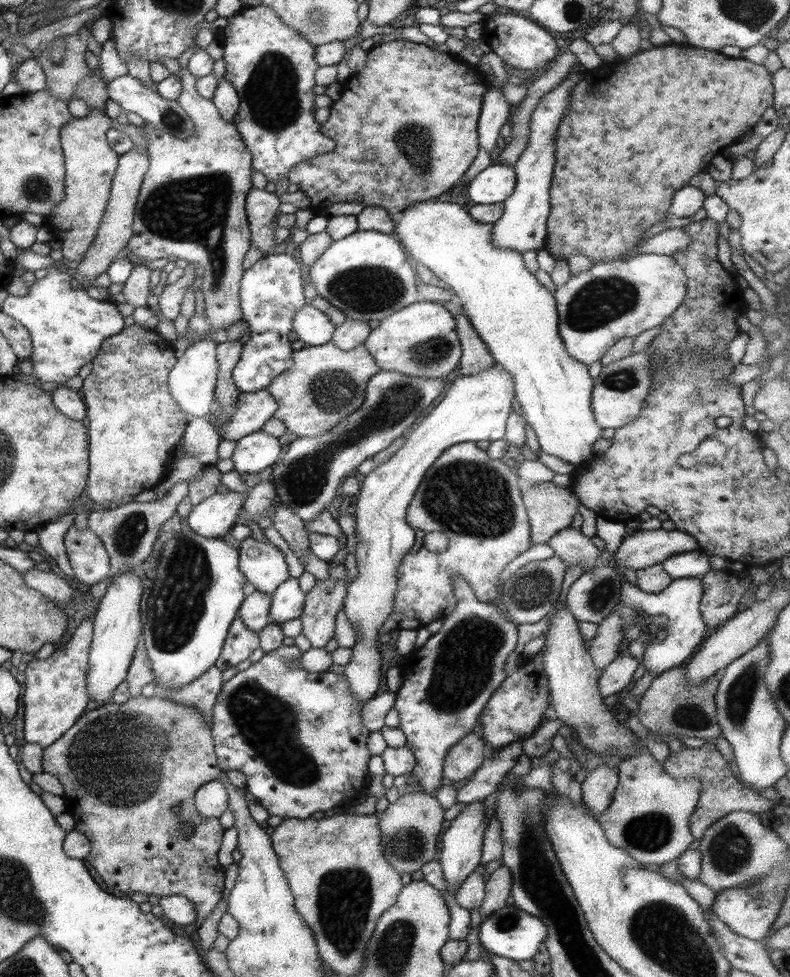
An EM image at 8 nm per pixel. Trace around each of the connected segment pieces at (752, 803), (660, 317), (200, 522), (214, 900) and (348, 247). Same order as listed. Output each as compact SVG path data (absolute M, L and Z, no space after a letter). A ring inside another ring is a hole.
M708 741L700 748L685 747L676 753L670 751L668 758L661 765L667 774L676 780L697 778L701 782L698 804L689 820L690 831L692 831L692 837L695 838L696 843L703 837L711 824L726 816L726 813L734 811L759 813L772 808L772 801L762 797L760 793L742 786L740 778L734 775L729 763L716 749L715 742Z
M656 253L630 254L627 259L594 264L588 270L571 276L566 284L557 287L553 296L559 314L558 332L566 353L587 367L600 361L618 340L637 337L644 330L660 326L683 303L687 291L684 267L673 256Z
M216 493L192 508L187 518L190 529L204 538L223 538L236 524L238 513L244 513L241 494Z
M140 695L136 698L130 698L127 703L104 703L84 713L78 722L69 728L62 738L55 740L54 744L45 748L43 754L43 768L48 774L55 776L64 787L65 805L67 812L71 814L76 822L75 830L85 835L90 841L91 851L86 862L90 862L90 866L96 870L96 874L102 874L100 878L112 888L112 890L120 890L124 894L141 893L159 898L170 896L173 894L182 895L188 898L194 905L196 918L193 922L194 926L199 929L202 923L209 918L213 910L219 905L222 899L222 891L224 890L225 869L218 863L217 856L222 844L222 836L225 830L219 819L211 819L202 816L195 805L195 796L197 790L204 784L216 780L221 775L221 768L217 761L214 739L211 728L207 725L205 716L192 705L180 704L154 695L151 698L146 698ZM172 806L180 806L182 812L177 815L172 811ZM182 825L192 825L192 834L187 837L180 835Z
M356 231L332 244L309 266L317 296L352 320L384 320L390 313L421 299L410 256L392 235Z

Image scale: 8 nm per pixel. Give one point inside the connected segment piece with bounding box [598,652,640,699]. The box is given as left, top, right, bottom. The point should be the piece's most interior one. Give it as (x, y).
(615, 676)

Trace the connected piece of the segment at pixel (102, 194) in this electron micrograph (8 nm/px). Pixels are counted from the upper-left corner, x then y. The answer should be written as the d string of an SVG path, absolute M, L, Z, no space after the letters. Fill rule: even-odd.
M94 110L84 118L66 121L60 128L61 146L65 156L64 200L46 217L53 236L63 240L63 257L72 262L82 262L90 250L102 218L104 217L115 170L119 163L116 154L107 142L108 130L113 120L102 112Z

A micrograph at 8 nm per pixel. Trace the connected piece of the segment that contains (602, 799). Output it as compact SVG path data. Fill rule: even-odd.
M607 764L593 769L581 782L582 800L587 810L600 816L610 806L618 783L617 767Z

